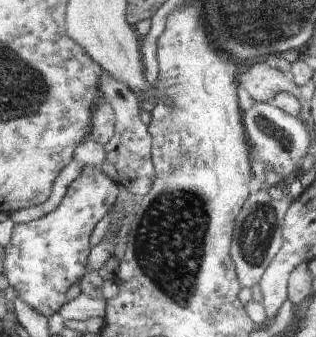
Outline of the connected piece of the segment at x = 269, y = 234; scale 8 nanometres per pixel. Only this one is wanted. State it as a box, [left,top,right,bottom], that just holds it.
[231,186,288,287]

